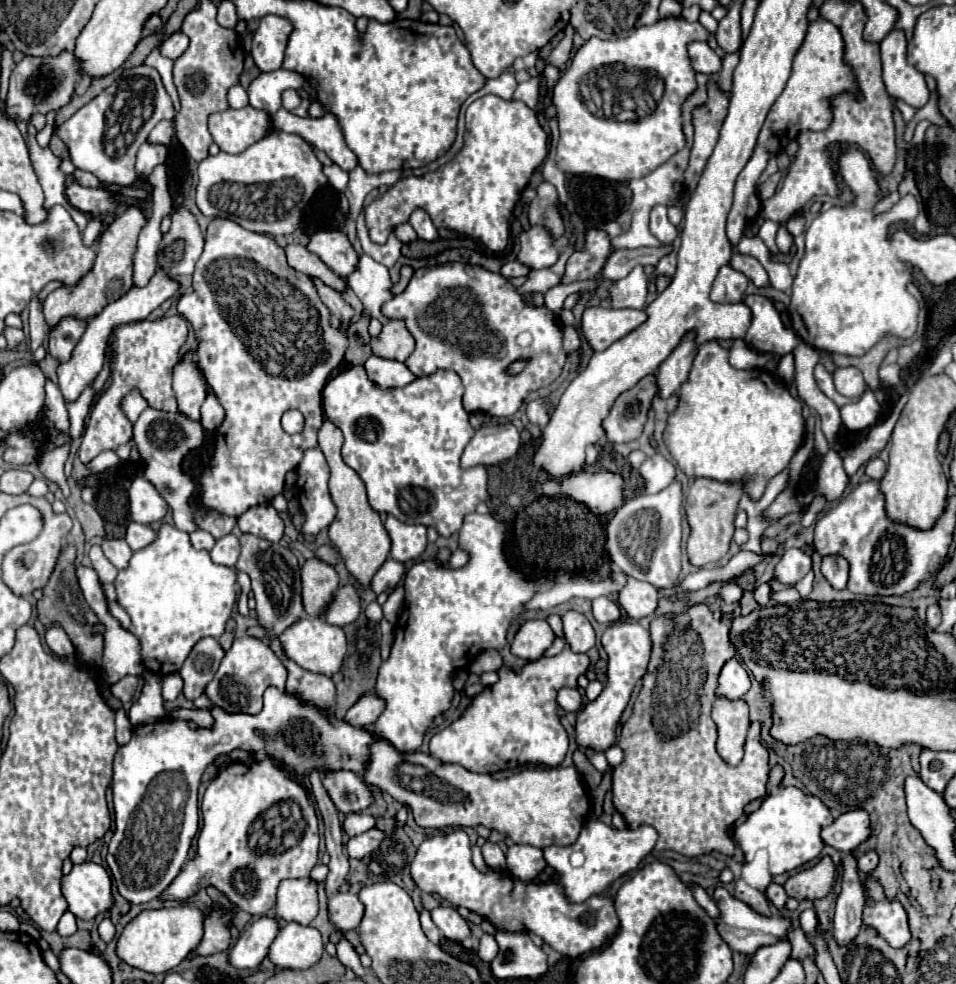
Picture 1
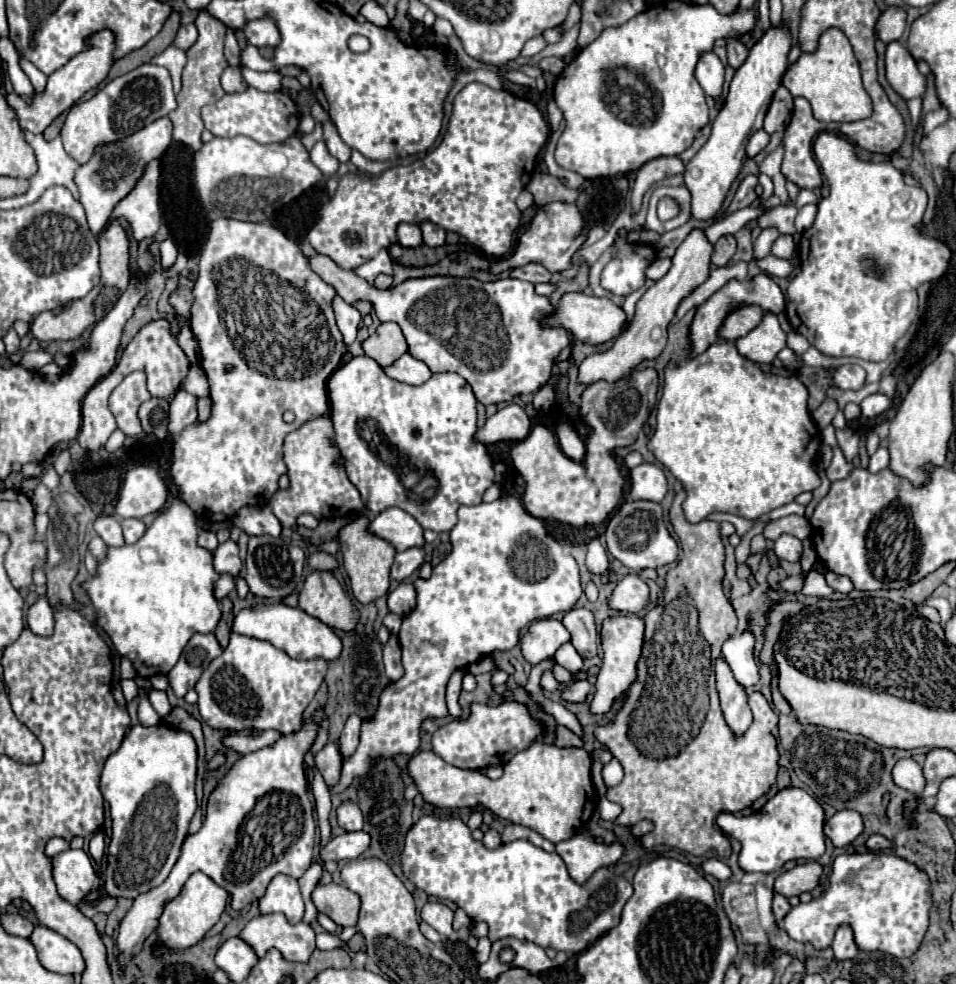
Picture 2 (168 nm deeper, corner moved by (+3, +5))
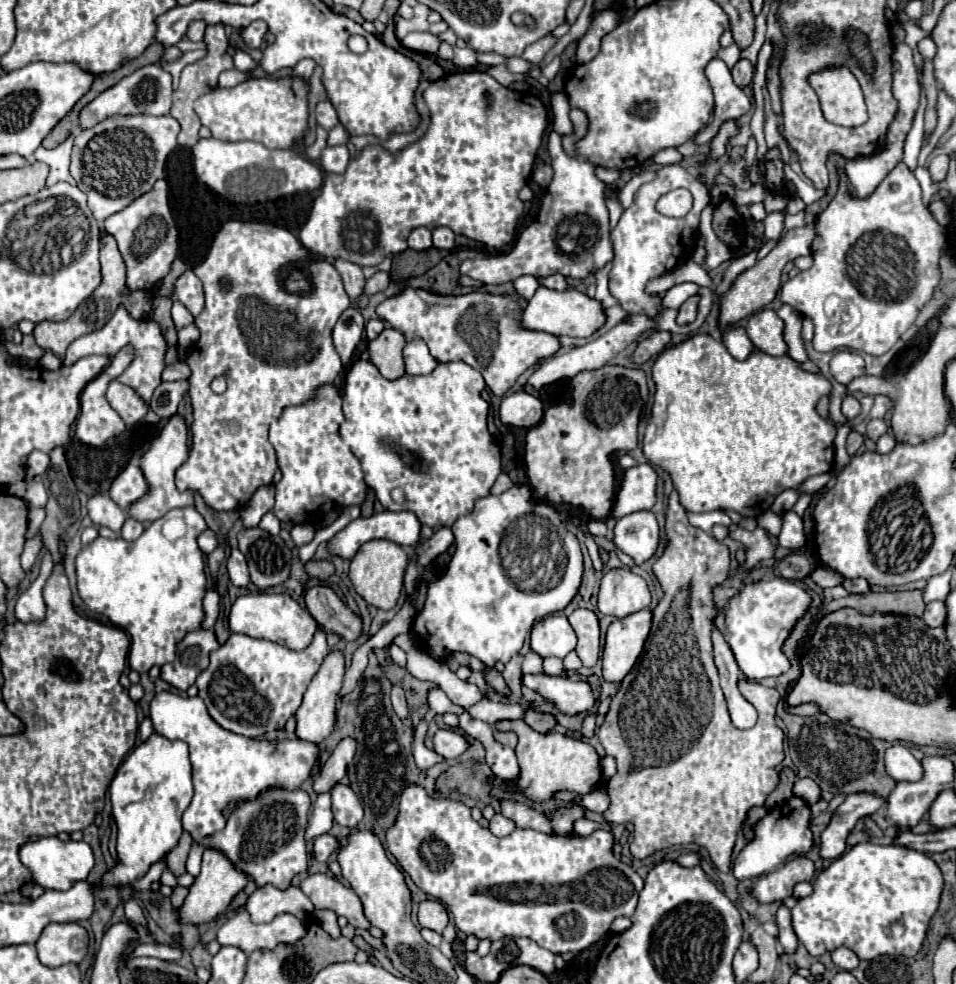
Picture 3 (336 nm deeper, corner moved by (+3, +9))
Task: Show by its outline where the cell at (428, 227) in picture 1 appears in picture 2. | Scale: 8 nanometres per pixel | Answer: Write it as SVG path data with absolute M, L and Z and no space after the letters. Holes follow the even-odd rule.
M422 221L420 225L420 231L422 231L422 237L424 237L424 243L428 247L438 247L438 245L444 245L444 237L446 237L446 231L442 227L438 227L436 223L432 221Z

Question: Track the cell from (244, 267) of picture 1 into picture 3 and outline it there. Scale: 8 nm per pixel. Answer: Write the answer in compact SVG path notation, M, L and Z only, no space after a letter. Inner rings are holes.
M256 221L224 223L216 233L208 257L194 267L194 273L202 281L206 295L206 305L194 321L200 329L200 339L186 359L192 371L188 395L194 409L194 447L188 461L176 473L176 485L180 491L198 491L216 511L234 511L242 509L258 487L270 485L278 469L274 447L268 441L270 423L286 405L298 405L312 399L316 387L334 383L342 373L342 361L332 345L332 327L350 307L350 297L332 263L312 259L288 229ZM288 265L302 265L312 273L314 285L310 293L288 293L282 287L280 273ZM216 377L224 377L228 383L226 391L220 395L210 387Z

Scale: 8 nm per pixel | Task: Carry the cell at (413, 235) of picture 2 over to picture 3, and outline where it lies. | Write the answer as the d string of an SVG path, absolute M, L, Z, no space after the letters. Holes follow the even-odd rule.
M418 227L410 233L408 237L408 245L414 251L426 251L432 247L432 231L428 227Z

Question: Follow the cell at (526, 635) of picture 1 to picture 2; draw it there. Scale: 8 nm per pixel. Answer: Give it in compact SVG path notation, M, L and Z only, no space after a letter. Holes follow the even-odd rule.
M538 619L534 621L520 639L522 655L528 663L540 663L548 657L554 657L556 649L570 641L570 633L558 619Z

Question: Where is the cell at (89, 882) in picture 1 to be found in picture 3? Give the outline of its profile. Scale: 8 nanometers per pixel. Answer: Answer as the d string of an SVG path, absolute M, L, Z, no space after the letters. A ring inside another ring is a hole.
M40 837L40 839L34 839L34 841L22 843L18 853L20 853L20 861L32 873L34 883L42 885L44 889L66 891L74 883L84 881L88 877L90 869L94 867L92 849L84 841L76 843L76 841L60 841L58 837Z

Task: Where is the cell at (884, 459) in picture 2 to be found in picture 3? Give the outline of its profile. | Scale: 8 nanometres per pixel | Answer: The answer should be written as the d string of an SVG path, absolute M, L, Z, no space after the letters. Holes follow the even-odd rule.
M884 433L878 441L876 441L876 451L878 453L890 453L896 445L896 439L890 435L890 433Z

